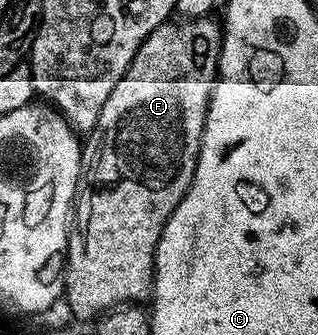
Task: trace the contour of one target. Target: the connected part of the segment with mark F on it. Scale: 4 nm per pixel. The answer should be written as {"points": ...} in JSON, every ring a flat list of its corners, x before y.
{"points":[[206,16,186,20,168,20,162,26,158,26,137,48,137,56,133,56,125,76,121,76,121,80,117,80,117,88,113,88,113,92,109,92,109,100,105,100,105,108,101,108,101,112,97,116,97,124,91,129,91,133,86,135,85,141,82,143,83,159,79,173,79,187,75,189,73,225,69,230,65,255,65,302,67,298,72,312,79,318,98,319,99,315,107,313,108,310,114,310,116,306,142,303,152,293,155,285,157,244,161,240,161,232,165,228,169,216,173,216,177,204,181,204,195,175,199,145,207,119,207,106,211,102,215,80,219,77,219,53,223,43,223,31,220,23,216,19,214,22,212,18]]}

